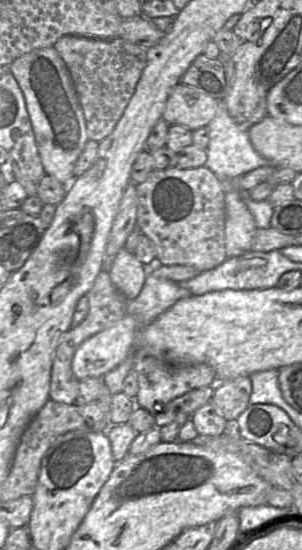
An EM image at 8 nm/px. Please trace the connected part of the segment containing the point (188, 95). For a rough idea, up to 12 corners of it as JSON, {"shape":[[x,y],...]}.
{"shape":[[182,83],[170,92],[162,119],[195,131],[220,101]]}

